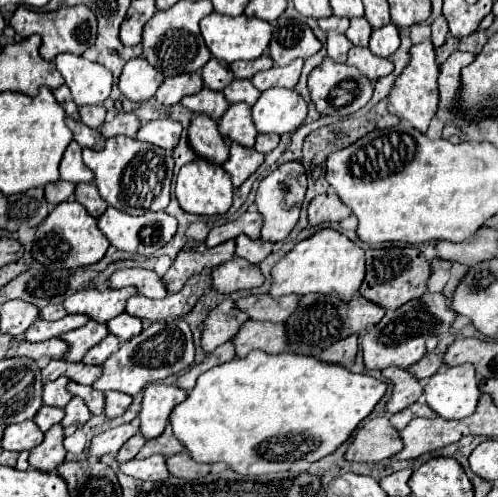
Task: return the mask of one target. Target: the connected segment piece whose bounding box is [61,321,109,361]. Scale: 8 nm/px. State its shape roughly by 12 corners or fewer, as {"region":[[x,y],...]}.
{"region":[[89,321],[75,331],[63,333],[69,345],[65,361],[79,361],[97,345],[105,333],[105,323]]}

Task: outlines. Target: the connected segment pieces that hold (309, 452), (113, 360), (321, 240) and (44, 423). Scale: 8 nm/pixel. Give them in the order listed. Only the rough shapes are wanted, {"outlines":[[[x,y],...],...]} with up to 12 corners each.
{"outlines":[[[251,351],[171,411],[193,461],[287,471],[347,441],[387,385]],[[183,319],[151,323],[91,387],[137,395],[193,365]],[[335,229],[297,243],[271,269],[271,297],[349,301],[365,251]],[[41,407],[33,417],[45,433],[63,419],[63,409]]]}

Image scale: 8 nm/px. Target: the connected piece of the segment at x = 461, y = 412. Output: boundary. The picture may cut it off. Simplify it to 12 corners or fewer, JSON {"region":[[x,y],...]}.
{"region":[[473,365],[445,367],[423,385],[447,421],[469,417],[481,395]]}

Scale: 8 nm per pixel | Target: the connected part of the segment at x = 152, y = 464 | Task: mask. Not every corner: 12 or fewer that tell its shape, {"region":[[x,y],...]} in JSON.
{"region":[[163,455],[131,459],[119,469],[141,481],[169,477]]}

